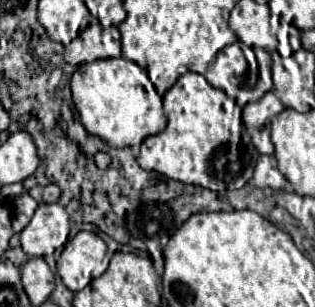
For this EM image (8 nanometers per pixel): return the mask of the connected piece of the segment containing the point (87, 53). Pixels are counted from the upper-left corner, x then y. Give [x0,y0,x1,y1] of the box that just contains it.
[65,22,121,66]

